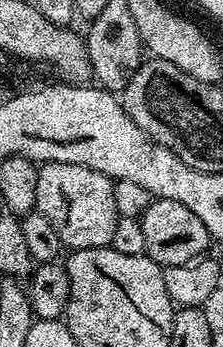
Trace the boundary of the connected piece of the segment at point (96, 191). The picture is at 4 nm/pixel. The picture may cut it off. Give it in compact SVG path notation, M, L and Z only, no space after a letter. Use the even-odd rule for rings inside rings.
M41 163L35 211L49 219L65 249L109 247L114 238L117 218L114 181L106 174L86 166Z

